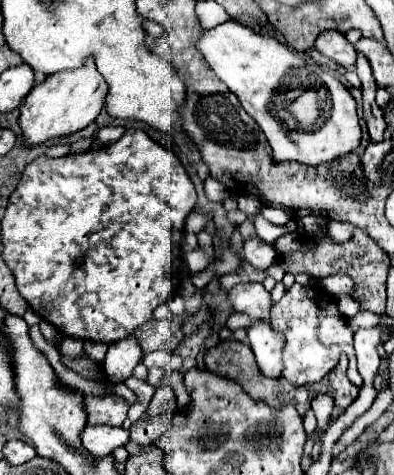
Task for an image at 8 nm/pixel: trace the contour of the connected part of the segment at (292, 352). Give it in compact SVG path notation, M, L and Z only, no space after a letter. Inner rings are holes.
M292 285L272 309L272 327L280 335L284 335L282 379L288 379L288 383L292 383L294 387L320 381L330 369L336 367L342 353L346 353L350 359L350 381L356 387L364 385L356 369L350 321L340 313L338 303L328 293L318 293L314 285Z

